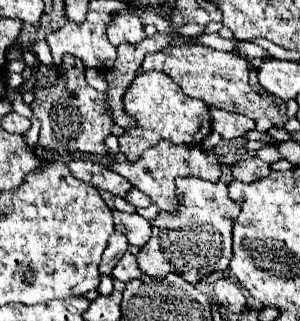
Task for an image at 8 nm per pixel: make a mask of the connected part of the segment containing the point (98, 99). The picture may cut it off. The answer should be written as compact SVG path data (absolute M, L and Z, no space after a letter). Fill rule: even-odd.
M67 57L67 73L61 73L61 81L57 83L57 85L53 85L53 87L49 87L49 89L39 89L37 91L37 99L35 99L35 103L31 105L35 105L35 115L43 121L43 129L41 129L41 135L39 135L39 147L41 149L45 149L45 151L51 151L51 153L59 153L59 155L75 155L75 157L91 157L91 159L105 159L105 157L109 157L109 151L107 151L107 147L105 147L105 143L103 143L103 139L109 135L109 129L111 129L111 125L113 125L113 121L111 121L111 117L105 113L105 93L101 93L101 91L95 91L95 89L91 89L89 85L87 85L87 81L85 81L85 69L83 69L83 63L81 61L75 61L75 57Z

